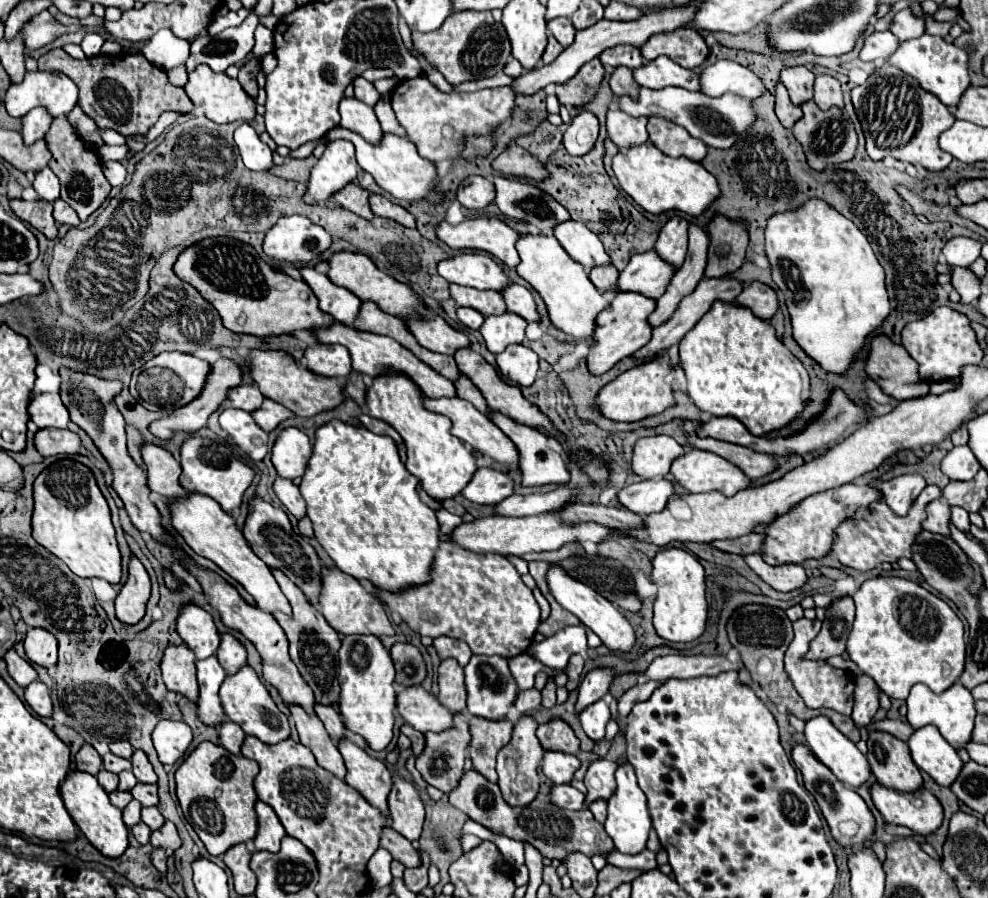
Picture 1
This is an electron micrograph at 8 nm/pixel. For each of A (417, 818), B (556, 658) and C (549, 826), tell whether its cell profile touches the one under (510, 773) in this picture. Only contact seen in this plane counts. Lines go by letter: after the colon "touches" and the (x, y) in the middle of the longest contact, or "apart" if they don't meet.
A: apart
B: apart
C: touches (507, 802)

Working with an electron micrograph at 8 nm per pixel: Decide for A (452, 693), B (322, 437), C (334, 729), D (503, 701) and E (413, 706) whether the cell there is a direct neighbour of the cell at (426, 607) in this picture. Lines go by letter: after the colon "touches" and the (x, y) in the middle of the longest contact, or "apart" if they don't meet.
A: apart
B: touches (413, 586)
C: apart
D: touches (490, 655)
E: apart

